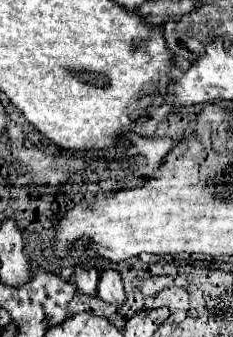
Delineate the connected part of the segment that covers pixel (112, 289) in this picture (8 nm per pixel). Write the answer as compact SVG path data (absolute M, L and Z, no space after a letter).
M107 268L101 272L99 284L97 284L97 296L105 302L121 306L125 302L125 292L123 292L123 282L121 274L113 268Z

